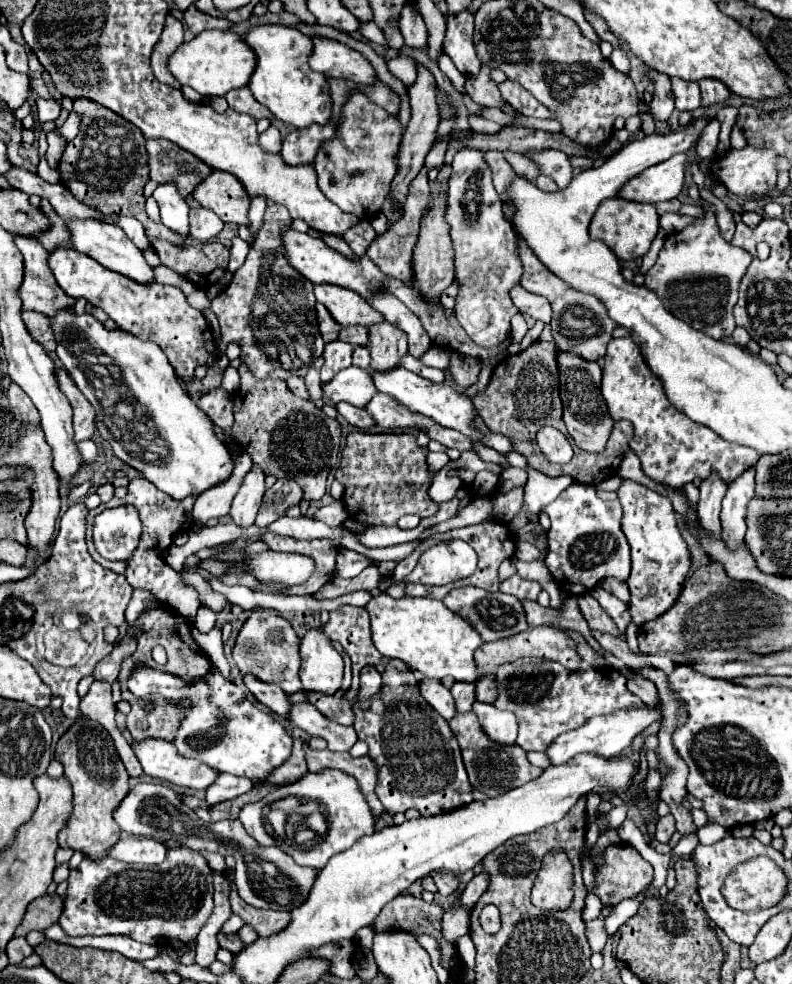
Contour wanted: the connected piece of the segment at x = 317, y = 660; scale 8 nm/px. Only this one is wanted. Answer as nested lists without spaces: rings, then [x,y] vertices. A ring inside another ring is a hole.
[[[308,630],[300,644],[302,690],[336,694],[342,688],[344,662],[322,630]]]

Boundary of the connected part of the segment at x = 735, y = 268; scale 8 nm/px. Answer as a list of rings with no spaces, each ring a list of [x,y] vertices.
[[[708,210],[706,216],[666,238],[656,264],[644,278],[644,286],[658,294],[670,314],[720,340],[728,338],[736,328],[732,308],[738,302],[738,286],[750,262],[752,256],[746,250],[732,246],[720,236],[716,214]]]

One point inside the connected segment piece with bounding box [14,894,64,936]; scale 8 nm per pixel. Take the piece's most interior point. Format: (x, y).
(41, 914)

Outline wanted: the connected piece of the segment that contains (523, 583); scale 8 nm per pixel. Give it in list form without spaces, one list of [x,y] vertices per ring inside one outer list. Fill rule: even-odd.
[[[514,574],[512,578],[504,580],[500,584],[500,592],[506,592],[506,594],[512,594],[516,598],[528,598],[528,600],[536,600],[538,592],[540,592],[540,584],[534,582],[534,580],[524,580],[520,578],[518,574]]]

